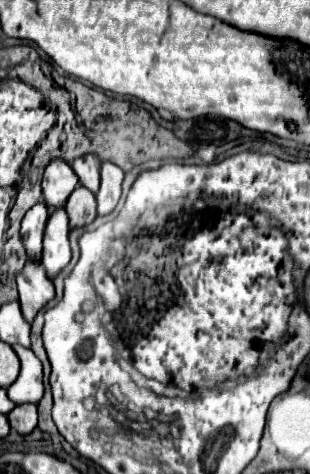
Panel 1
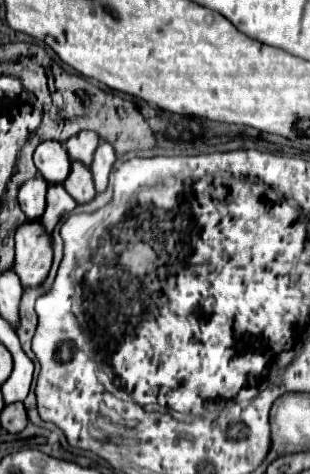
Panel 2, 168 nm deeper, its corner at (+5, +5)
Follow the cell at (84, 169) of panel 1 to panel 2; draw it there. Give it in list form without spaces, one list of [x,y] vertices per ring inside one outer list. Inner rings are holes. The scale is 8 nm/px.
[[[81,131],[79,135],[73,135],[65,141],[69,157],[81,159],[81,163],[87,163],[87,165],[91,165],[97,145],[99,145],[99,135],[95,131]]]

